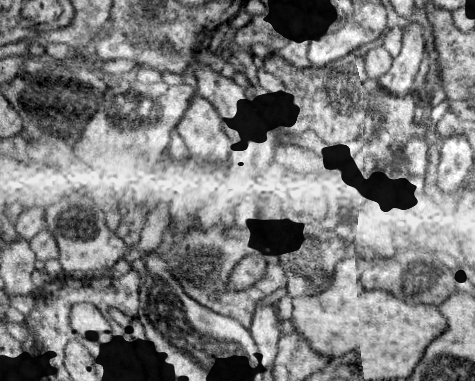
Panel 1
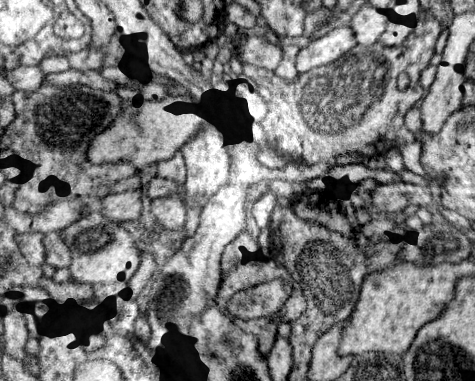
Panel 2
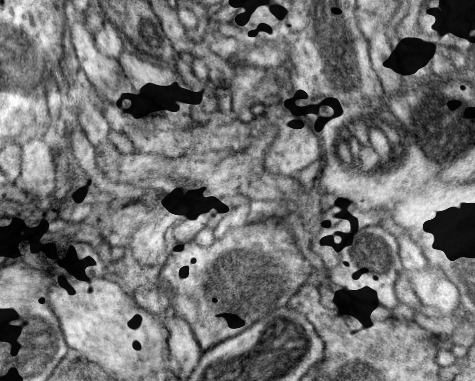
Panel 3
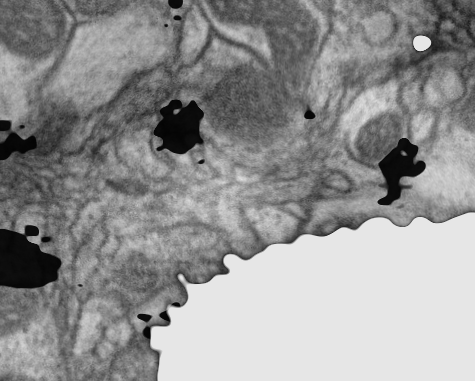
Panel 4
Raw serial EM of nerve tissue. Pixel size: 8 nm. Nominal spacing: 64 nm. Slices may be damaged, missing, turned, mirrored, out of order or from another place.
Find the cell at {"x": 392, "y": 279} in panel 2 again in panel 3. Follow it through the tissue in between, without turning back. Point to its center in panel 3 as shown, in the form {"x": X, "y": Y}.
{"x": 103, "y": 324}

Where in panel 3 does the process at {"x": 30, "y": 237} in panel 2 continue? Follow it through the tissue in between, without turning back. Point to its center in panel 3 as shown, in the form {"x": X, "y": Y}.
{"x": 410, "y": 254}

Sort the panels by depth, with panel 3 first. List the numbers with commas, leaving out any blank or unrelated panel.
3, 4, 1, 2

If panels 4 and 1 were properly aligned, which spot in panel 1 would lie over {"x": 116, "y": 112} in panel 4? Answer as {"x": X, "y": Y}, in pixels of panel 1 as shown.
{"x": 330, "y": 250}

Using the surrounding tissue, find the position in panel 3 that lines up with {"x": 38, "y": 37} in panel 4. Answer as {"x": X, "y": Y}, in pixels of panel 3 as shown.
{"x": 31, "y": 332}

